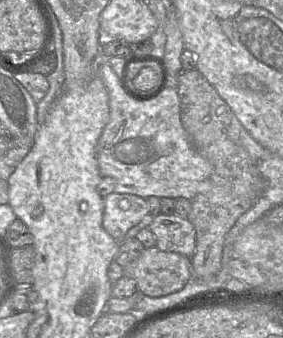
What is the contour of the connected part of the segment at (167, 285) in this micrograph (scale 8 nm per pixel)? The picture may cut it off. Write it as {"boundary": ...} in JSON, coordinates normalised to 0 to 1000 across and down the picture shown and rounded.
{"boundary":[[[555,731],[512,734],[502,751],[445,790],[435,790],[438,817],[477,828],[484,861],[523,879],[572,879],[636,861],[678,814],[675,763],[615,746],[569,743]]]}

